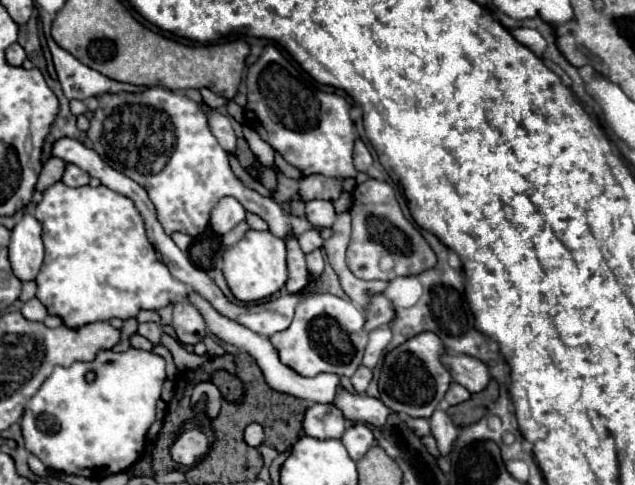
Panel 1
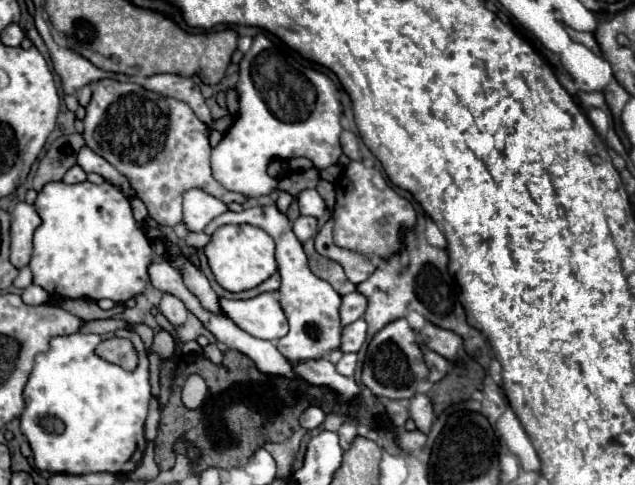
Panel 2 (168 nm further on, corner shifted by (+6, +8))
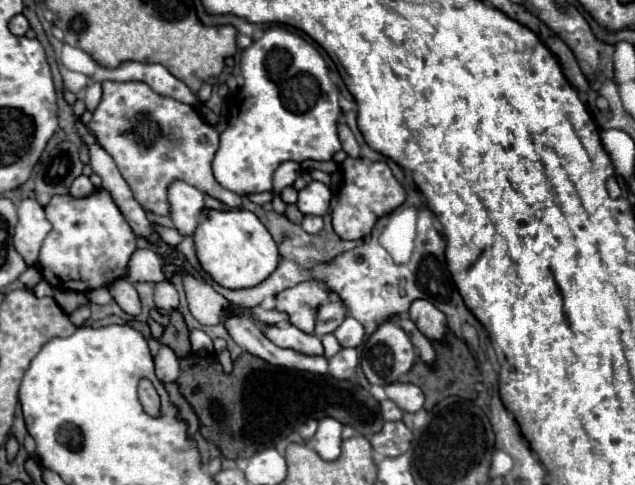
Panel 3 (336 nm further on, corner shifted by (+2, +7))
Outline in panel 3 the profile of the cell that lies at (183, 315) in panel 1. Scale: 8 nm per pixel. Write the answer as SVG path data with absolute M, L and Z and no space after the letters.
M163 280L163 282L155 284L153 298L155 298L155 306L165 310L165 312L171 312L179 306L179 294L169 280Z

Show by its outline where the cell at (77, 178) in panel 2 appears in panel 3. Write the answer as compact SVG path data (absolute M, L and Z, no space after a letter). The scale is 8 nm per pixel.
M79 176L75 178L73 186L71 186L71 192L69 192L73 198L85 198L89 194L93 194L93 184L87 176Z

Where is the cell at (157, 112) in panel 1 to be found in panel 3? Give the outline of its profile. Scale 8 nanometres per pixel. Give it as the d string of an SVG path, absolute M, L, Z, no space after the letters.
M103 82L103 98L93 112L89 128L97 134L101 146L109 150L121 176L145 210L159 216L169 214L167 186L173 180L183 180L229 208L241 206L241 198L225 190L211 172L219 134L193 106L155 94L145 82Z

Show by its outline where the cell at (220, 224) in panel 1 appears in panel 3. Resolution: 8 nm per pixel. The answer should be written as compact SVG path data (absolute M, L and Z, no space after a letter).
M175 180L167 188L167 200L169 200L169 206L171 206L169 218L173 220L175 228L183 236L191 236L193 230L197 228L197 224L207 214L203 194L197 188L189 186L187 182Z

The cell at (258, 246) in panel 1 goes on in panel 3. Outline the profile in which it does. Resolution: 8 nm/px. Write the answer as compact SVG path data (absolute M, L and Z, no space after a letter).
M207 210L207 218L193 232L201 268L223 288L245 288L263 282L279 262L279 250L267 228L249 210Z

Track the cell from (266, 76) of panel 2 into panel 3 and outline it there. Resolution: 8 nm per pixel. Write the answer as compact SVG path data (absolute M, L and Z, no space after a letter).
M273 26L265 30L249 48L241 54L241 76L243 86L237 92L235 112L231 112L229 124L221 134L219 152L213 160L213 174L221 186L227 190L247 196L253 192L269 192L271 176L275 168L285 162L303 162L303 160L331 160L335 152L341 150L337 136L337 118L339 108L339 90L329 78L329 70L321 54L299 34L285 28Z

